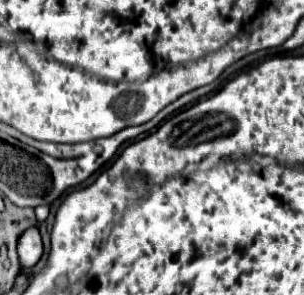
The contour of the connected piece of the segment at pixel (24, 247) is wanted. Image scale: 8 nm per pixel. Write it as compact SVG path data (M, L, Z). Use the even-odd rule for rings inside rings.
M28 227L18 239L18 257L22 267L34 267L42 257L42 239L36 227Z

